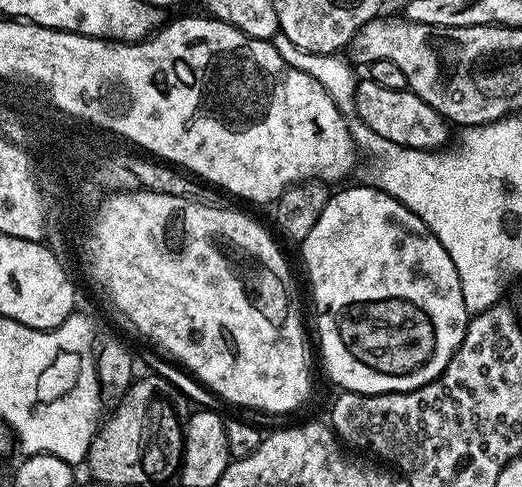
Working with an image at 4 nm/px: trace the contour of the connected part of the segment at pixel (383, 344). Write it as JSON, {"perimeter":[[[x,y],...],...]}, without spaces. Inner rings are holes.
{"perimeter":[[[376,186],[368,187],[334,191],[327,206],[323,206],[323,214],[319,214],[319,222],[315,222],[311,234],[307,234],[307,238],[299,244],[301,256],[305,259],[305,268],[309,271],[309,284],[313,287],[313,308],[317,311],[317,336],[321,339],[321,360],[325,363],[326,374],[338,384],[338,389],[346,392],[358,392],[370,396],[419,390],[432,380],[441,379],[447,362],[451,362],[455,350],[463,342],[471,313],[467,310],[467,306],[463,306],[463,290],[459,274],[455,270],[455,262],[451,262],[451,254],[443,250],[439,238],[435,238],[433,231],[414,212],[407,210],[407,206],[403,206],[393,196],[382,192]]]}

